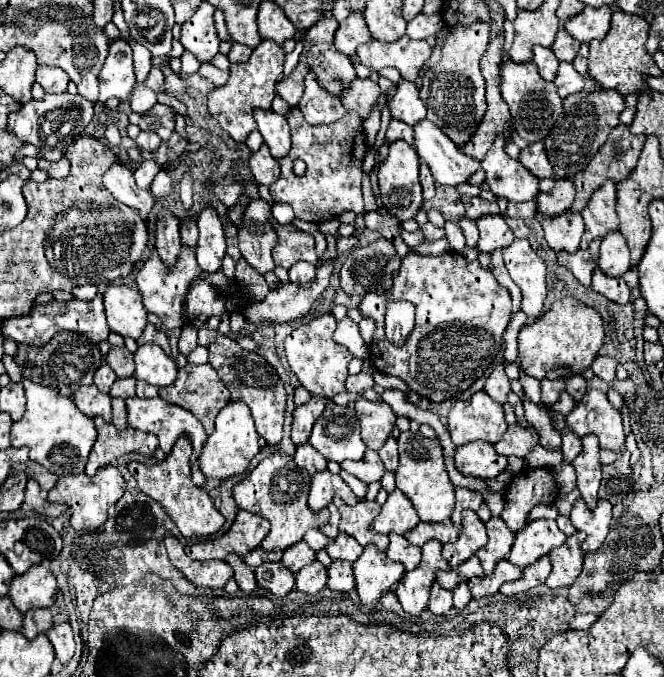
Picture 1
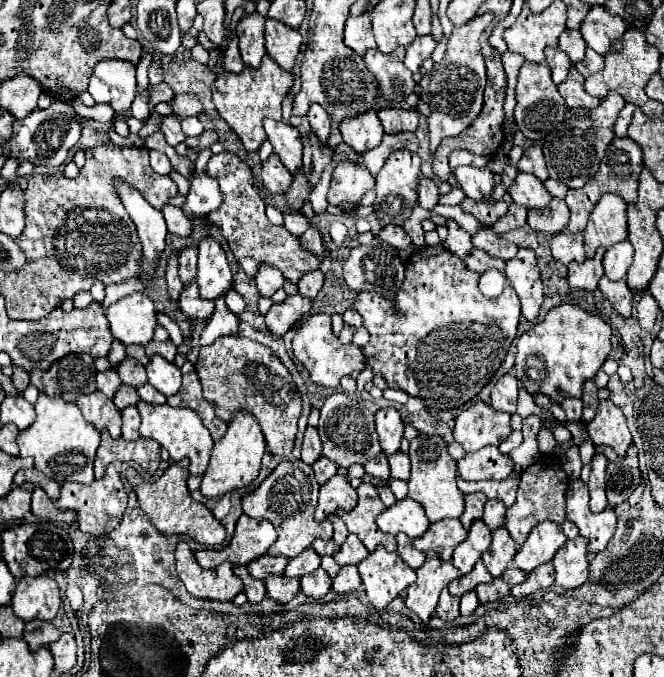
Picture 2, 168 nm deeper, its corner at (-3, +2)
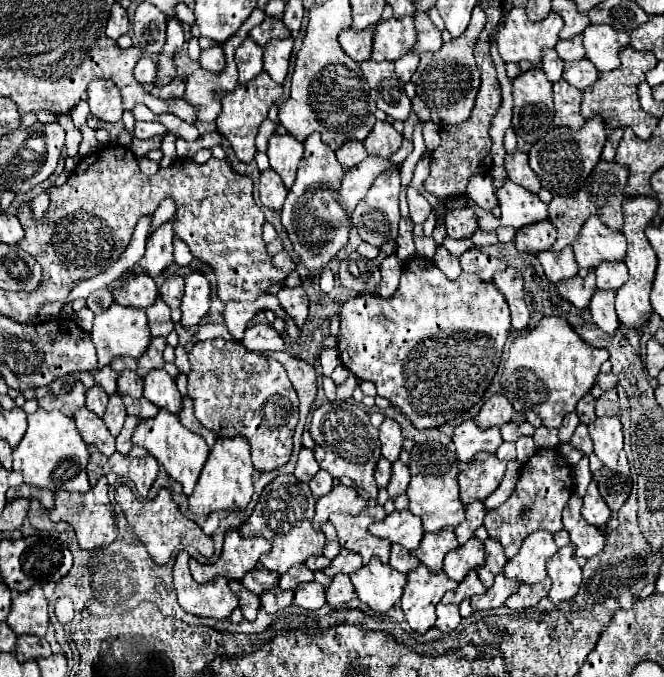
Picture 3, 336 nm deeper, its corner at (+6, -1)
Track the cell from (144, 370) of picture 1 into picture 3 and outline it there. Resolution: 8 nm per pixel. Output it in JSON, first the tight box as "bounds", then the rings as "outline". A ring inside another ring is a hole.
{"bounds":[144,369,182,415],"outline":[[[154,369],[144,379],[144,397],[154,403],[158,409],[170,411],[172,415],[180,413],[182,395],[174,379],[164,369]]]}

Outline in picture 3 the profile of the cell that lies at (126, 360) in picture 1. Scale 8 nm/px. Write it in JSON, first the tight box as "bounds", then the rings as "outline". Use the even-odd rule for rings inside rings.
{"bounds":[118,371,144,397],"outline":[[[122,371],[118,377],[118,393],[120,395],[130,395],[130,397],[142,397],[144,383],[134,371]]]}

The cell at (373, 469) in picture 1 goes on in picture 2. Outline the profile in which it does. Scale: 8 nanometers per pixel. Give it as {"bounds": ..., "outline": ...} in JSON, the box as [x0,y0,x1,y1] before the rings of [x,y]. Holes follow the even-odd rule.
{"bounds":[365,452,389,480],"outline":[[[381,452],[381,454],[375,456],[373,460],[369,460],[369,462],[365,464],[365,472],[371,474],[371,476],[377,476],[377,478],[387,480],[387,478],[389,478],[389,464],[387,464],[387,456]]]}

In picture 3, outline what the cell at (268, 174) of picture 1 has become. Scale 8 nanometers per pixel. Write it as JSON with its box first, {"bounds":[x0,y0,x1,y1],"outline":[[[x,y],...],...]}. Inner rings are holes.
{"bounds":[260,169,288,209],"outline":[[[272,169],[262,171],[260,175],[260,201],[268,209],[280,209],[288,191],[280,179],[280,175]]]}

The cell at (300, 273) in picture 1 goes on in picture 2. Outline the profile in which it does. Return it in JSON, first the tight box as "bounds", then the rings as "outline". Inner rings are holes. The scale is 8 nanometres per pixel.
{"bounds":[299,270,323,298],"outline":[[[315,270],[315,272],[305,272],[305,276],[301,276],[299,280],[299,294],[307,296],[307,298],[315,298],[317,292],[323,288],[323,272]]]}

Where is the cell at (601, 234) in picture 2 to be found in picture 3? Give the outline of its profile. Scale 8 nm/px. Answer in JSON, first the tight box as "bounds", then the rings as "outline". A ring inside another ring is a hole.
{"bounds":[572,215,626,277],"outline":[[[592,215],[572,245],[580,277],[604,261],[624,261],[626,239],[620,231],[610,231],[598,215]]]}

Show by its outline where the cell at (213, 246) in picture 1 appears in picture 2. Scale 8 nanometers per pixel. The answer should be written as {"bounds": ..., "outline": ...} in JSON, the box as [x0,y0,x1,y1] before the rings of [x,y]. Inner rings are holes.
{"bounds":[197,236,231,300],"outline":[[[203,236],[199,242],[197,284],[201,298],[211,300],[231,288],[231,268],[227,254],[213,236]]]}

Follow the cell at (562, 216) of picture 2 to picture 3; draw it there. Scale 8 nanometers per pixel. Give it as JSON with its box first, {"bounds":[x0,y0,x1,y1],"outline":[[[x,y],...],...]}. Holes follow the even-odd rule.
{"bounds":[516,221,556,253],"outline":[[[540,221],[516,231],[516,249],[524,253],[548,251],[556,241],[556,229],[550,221]]]}

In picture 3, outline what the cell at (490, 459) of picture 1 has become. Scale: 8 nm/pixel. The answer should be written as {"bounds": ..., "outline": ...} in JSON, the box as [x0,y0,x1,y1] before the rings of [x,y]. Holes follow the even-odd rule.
{"bounds":[458,453,506,505],"outline":[[[480,453],[474,455],[470,463],[460,471],[458,483],[460,483],[460,499],[464,505],[472,501],[486,501],[490,493],[494,493],[504,477],[506,463],[500,461],[492,453]]]}

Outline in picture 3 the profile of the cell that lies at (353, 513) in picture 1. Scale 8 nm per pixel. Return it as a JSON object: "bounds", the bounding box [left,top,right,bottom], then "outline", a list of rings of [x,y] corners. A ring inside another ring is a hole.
{"bounds":[330,505,390,565],"outline":[[[382,505],[376,507],[366,507],[360,515],[352,517],[352,515],[342,515],[336,513],[330,517],[330,523],[336,527],[340,545],[352,553],[362,555],[364,565],[372,559],[378,557],[384,565],[388,563],[390,557],[390,541],[386,539],[378,539],[374,537],[368,527],[372,523],[378,523],[386,517],[386,511]]]}

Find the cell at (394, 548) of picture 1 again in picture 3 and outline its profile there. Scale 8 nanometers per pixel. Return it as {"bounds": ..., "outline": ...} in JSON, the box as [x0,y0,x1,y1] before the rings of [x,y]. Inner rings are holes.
{"bounds":[390,545,418,573],"outline":[[[392,545],[392,553],[390,553],[390,565],[396,569],[396,571],[402,571],[402,573],[410,573],[418,567],[418,559],[404,551],[404,547],[398,547],[398,545]]]}

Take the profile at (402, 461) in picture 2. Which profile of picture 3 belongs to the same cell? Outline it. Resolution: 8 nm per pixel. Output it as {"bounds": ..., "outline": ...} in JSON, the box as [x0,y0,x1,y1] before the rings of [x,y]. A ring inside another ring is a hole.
{"bounds":[386,461,410,499],"outline":[[[402,461],[392,463],[392,479],[390,479],[388,487],[386,487],[390,499],[396,499],[398,495],[406,493],[408,483],[410,483],[410,471],[408,471],[408,467]]]}

